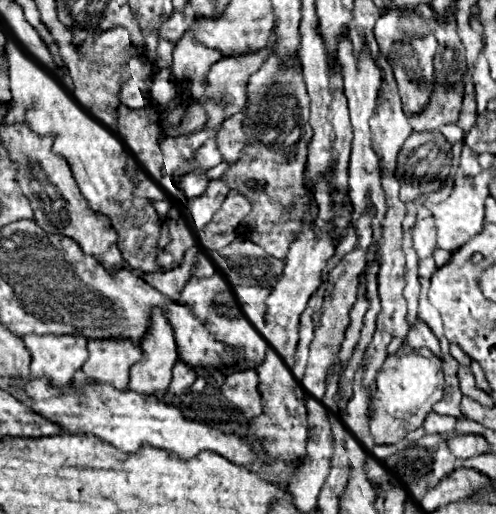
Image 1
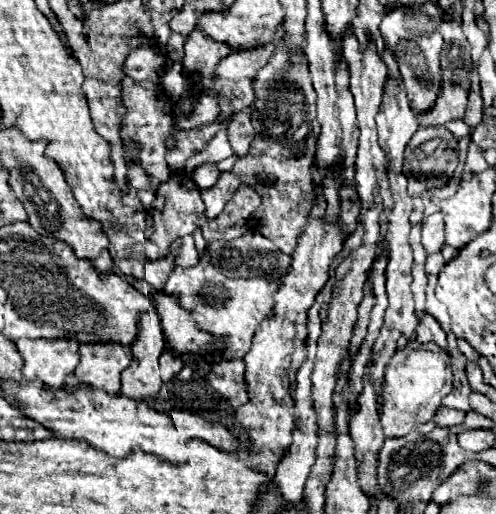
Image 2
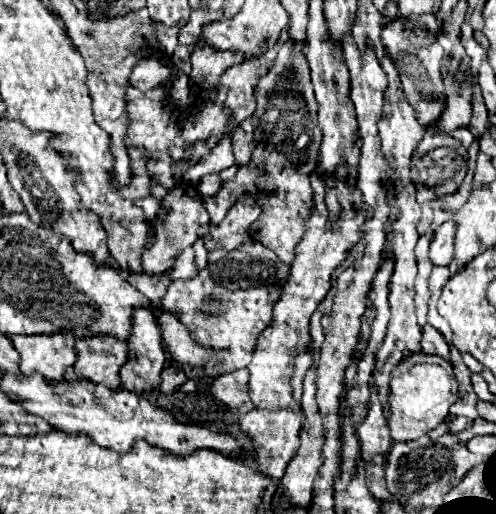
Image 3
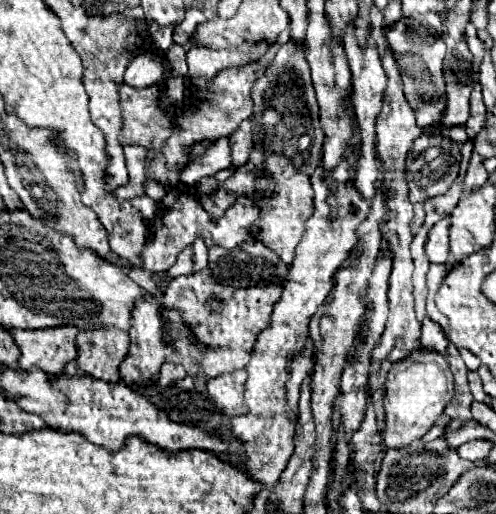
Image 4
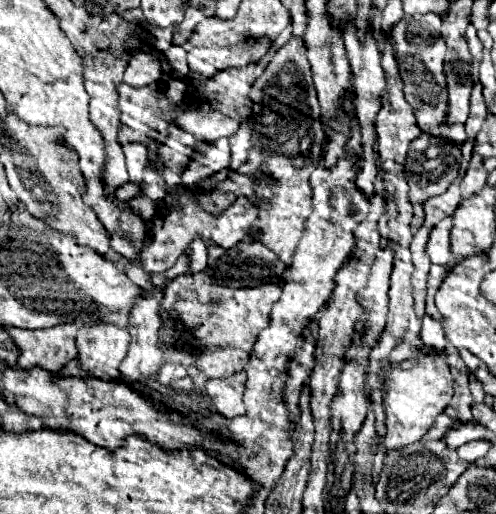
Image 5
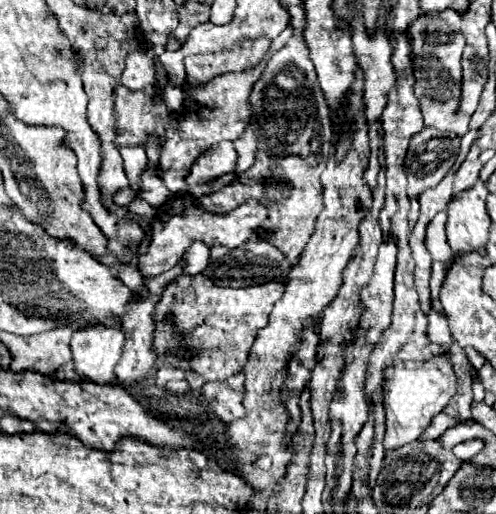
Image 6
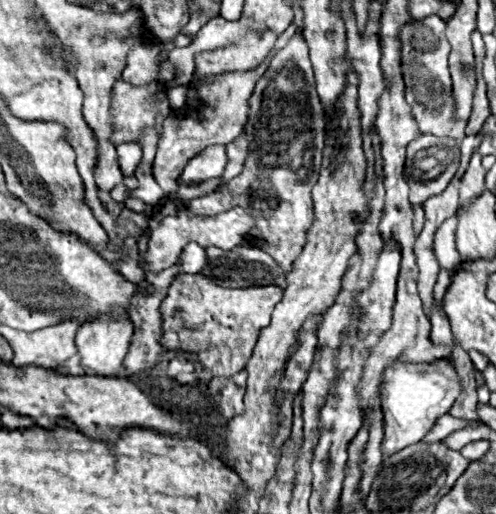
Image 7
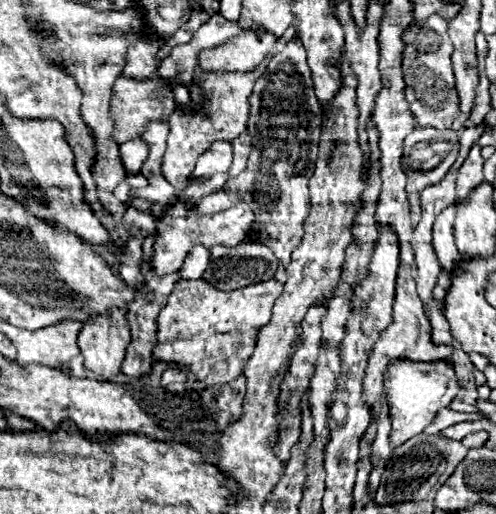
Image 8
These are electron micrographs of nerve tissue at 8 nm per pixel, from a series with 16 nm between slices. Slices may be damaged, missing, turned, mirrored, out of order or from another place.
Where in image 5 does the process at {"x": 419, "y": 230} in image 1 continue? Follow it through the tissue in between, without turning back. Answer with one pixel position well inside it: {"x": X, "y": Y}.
{"x": 439, "y": 247}

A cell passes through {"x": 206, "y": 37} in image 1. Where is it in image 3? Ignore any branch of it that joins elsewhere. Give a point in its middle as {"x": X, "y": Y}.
{"x": 261, "y": 19}

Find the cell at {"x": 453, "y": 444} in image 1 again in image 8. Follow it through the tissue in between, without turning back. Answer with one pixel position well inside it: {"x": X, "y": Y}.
{"x": 473, "y": 440}

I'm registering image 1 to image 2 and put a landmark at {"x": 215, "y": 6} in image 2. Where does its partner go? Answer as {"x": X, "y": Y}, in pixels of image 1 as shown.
{"x": 206, "y": 12}

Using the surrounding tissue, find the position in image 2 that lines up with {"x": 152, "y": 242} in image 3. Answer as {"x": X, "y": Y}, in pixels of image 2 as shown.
{"x": 150, "y": 231}

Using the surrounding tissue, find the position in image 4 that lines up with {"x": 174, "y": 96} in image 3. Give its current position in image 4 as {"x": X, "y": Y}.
{"x": 169, "y": 95}

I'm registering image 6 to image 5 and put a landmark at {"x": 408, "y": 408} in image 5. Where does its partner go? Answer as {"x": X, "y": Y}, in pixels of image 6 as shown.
{"x": 408, "y": 407}

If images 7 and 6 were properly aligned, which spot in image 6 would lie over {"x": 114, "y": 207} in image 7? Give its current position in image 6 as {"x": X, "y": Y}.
{"x": 116, "y": 211}

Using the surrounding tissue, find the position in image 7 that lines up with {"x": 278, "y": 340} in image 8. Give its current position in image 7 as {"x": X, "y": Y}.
{"x": 276, "y": 343}

